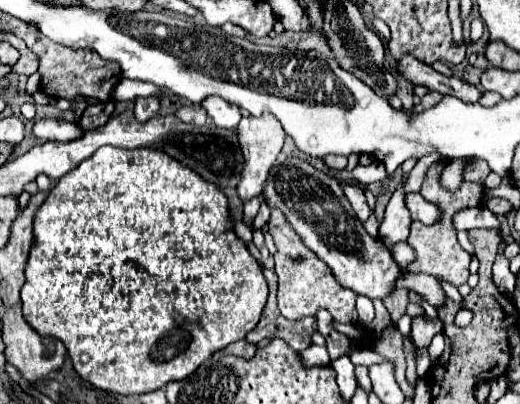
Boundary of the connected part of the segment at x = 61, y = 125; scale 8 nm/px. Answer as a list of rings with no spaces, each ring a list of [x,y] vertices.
[[[37,119],[33,125],[33,135],[41,139],[49,139],[49,141],[73,141],[73,139],[79,139],[83,131],[71,121]]]

